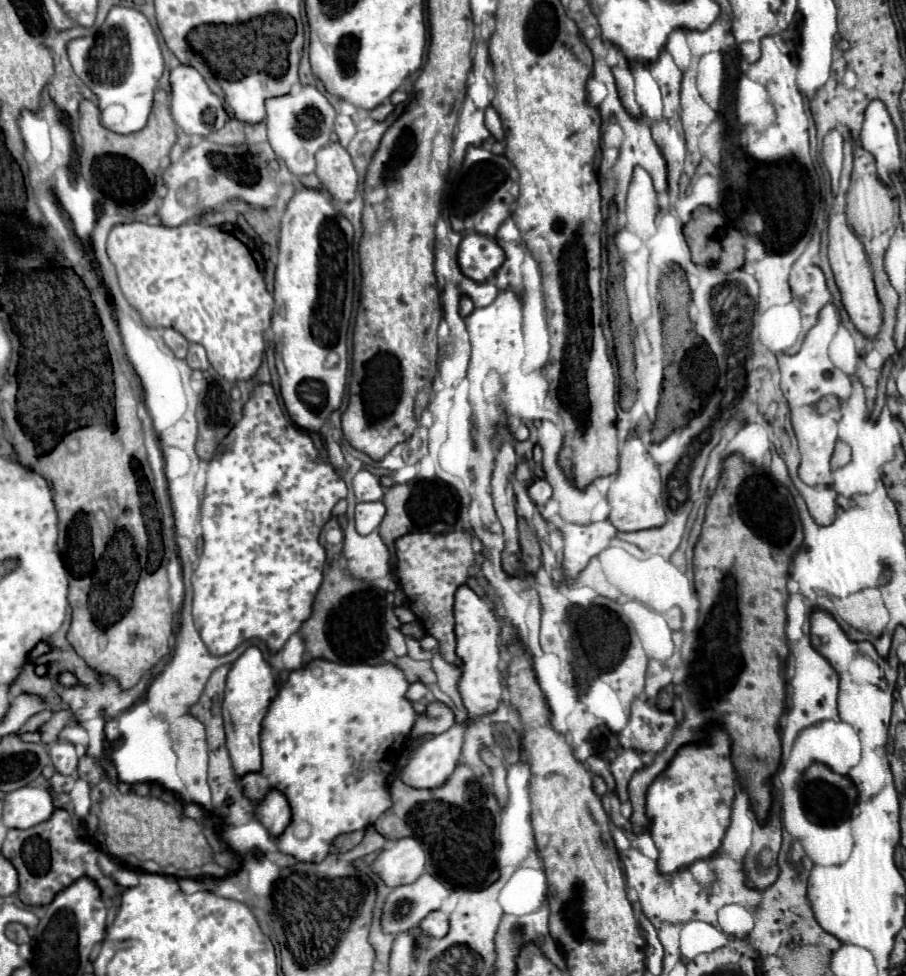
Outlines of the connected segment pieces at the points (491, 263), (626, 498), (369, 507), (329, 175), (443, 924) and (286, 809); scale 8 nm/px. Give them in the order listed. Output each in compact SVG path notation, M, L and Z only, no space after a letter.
M466 234L460 242L458 264L468 278L474 282L486 282L496 268L504 262L504 250L496 242L496 238L482 236L482 234Z
M628 436L620 446L620 470L608 490L608 504L612 508L608 520L620 532L654 528L654 526L662 526L666 522L658 464L652 460L646 444L640 438Z
M360 502L356 504L356 530L360 534L370 534L376 530L386 514L382 502Z
M338 142L322 148L316 154L316 164L316 174L334 200L352 202L358 188L358 174L346 148Z
M440 910L428 914L428 918L424 918L424 922L420 924L424 934L430 934L434 938L442 938L448 932L448 916Z
M272 790L258 806L256 806L256 818L268 828L268 832L276 838L278 834L282 834L282 830L288 826L290 822L290 806L286 802L286 798Z

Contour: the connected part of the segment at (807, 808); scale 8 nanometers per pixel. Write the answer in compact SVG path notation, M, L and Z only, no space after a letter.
M816 762L804 770L798 788L800 788L800 798L802 798L806 818L814 824L824 824L824 826L842 824L844 820L850 818L850 812L858 800L858 790L852 784L852 780L848 776L840 776L840 774L832 772L828 766L824 766L820 762Z

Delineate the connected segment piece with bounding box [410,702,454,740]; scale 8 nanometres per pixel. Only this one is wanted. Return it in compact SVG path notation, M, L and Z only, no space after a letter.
M430 702L426 714L422 714L410 734L410 740L420 734L442 734L454 724L454 714L440 702Z

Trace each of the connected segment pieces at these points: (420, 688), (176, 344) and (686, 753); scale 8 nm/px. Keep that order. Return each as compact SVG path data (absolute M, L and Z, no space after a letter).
M414 682L414 684L410 684L410 688L406 692L406 698L412 700L412 702L418 702L426 696L426 692L428 692L428 688L422 682Z
M166 328L164 330L164 342L166 346L176 354L176 358L186 358L186 352L188 352L188 340L174 328Z
M712 730L708 744L684 744L668 768L652 782L646 796L650 836L660 852L658 868L662 874L672 874L696 860L710 858L720 848L730 824L732 800L734 764L728 734L724 730Z

